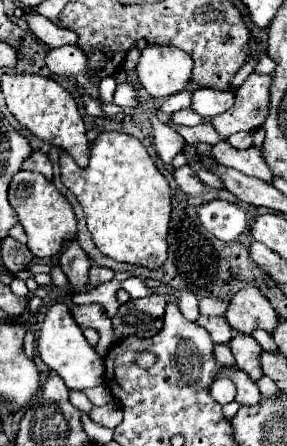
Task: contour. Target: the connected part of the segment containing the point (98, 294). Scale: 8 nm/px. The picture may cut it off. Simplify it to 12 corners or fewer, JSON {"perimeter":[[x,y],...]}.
{"perimeter":[[115,271],[109,283],[75,293],[73,303],[101,303],[113,317],[117,307],[117,289],[129,271]]}

